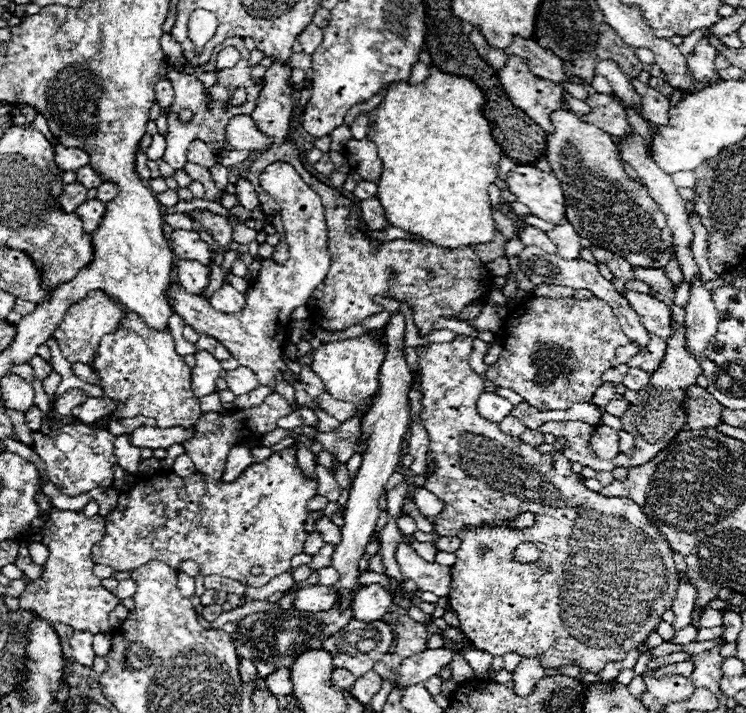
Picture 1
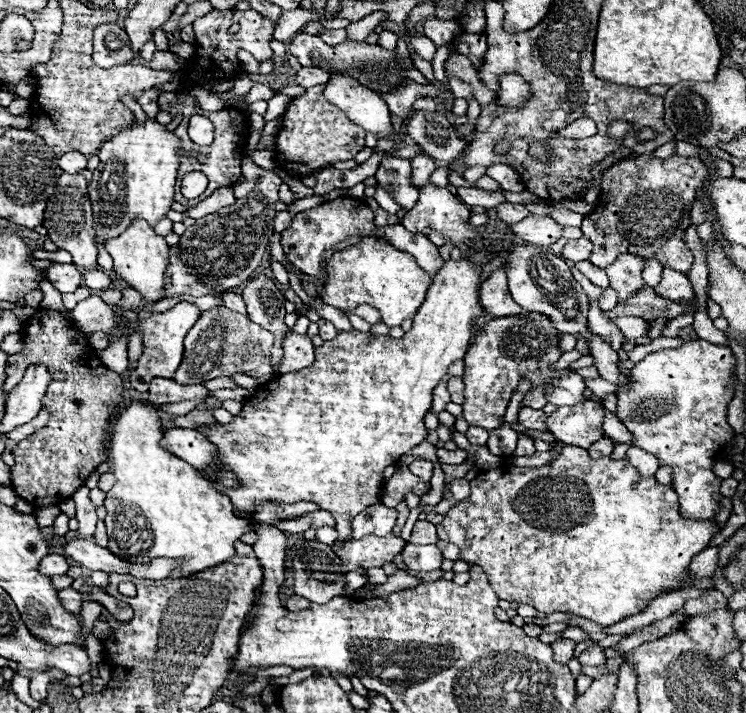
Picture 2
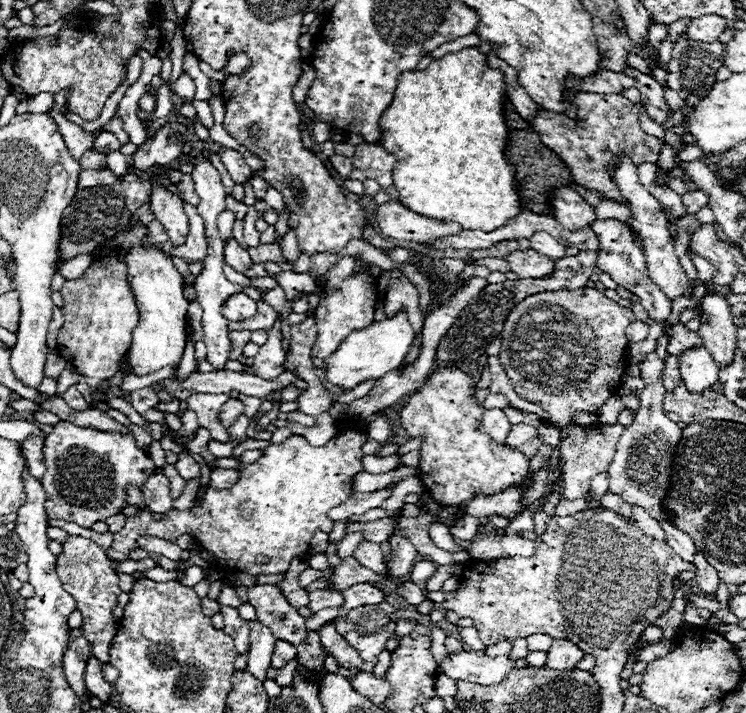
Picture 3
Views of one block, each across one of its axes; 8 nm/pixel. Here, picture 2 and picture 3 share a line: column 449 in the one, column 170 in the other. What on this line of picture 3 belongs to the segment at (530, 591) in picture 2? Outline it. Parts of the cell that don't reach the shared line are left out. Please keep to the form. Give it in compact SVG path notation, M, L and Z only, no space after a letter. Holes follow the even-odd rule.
M344 418L338 424L342 428L340 434L336 434L332 440L328 440L326 446L312 446L304 436L290 436L282 444L270 444L262 458L258 458L254 464L250 464L246 470L242 470L238 482L228 490L214 490L208 488L204 494L204 500L196 504L192 510L170 510L164 520L154 522L150 516L150 510L142 510L138 516L132 516L126 520L124 528L114 534L114 542L110 550L106 550L110 560L126 560L126 554L136 548L138 536L158 536L168 542L176 542L182 534L192 534L200 548L212 552L218 556L218 562L224 568L236 568L240 572L248 574L284 574L290 566L290 562L296 556L306 556L310 550L310 540L316 532L330 534L334 528L334 520L328 518L328 512L346 502L352 496L352 482L358 472L362 472L362 446L368 440L368 432L362 430L360 422L356 418ZM262 554L268 558L266 564L256 564L256 556Z

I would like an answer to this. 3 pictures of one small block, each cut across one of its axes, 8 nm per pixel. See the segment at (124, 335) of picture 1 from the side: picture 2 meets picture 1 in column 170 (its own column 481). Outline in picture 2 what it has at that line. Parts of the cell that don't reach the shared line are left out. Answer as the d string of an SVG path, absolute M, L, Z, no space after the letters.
M522 312L520 316L510 318L494 318L486 324L484 334L476 338L474 346L468 350L464 364L464 404L462 414L468 424L494 430L502 426L502 416L510 402L512 392L516 390L520 378L528 378L532 382L532 390L524 396L522 404L528 408L544 408L544 384L548 378L556 378L560 372L548 368L552 362L560 358L558 348L558 330L550 326L548 318L542 314Z

